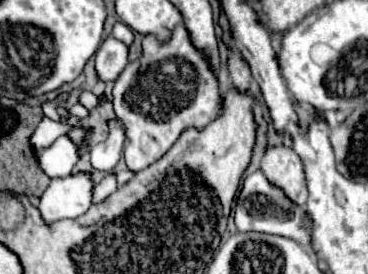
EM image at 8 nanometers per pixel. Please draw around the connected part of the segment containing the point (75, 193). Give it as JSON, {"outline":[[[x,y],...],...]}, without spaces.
{"outline":[[[87,174],[55,178],[41,194],[39,212],[43,222],[59,222],[65,218],[79,218],[91,206],[93,184]]]}

